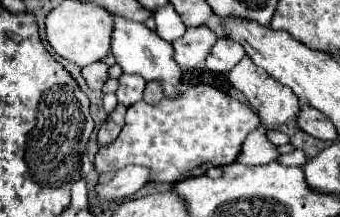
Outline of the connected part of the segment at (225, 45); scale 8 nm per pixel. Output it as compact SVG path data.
M219 39L207 57L207 69L213 73L229 73L229 69L235 67L235 63L239 63L243 57L245 51L237 41Z

